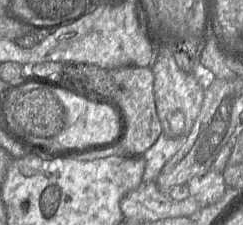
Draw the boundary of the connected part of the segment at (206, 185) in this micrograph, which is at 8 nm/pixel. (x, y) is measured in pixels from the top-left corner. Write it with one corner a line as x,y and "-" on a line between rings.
212,168
205,174
192,178
187,186
189,196
194,198
202,208
218,202
226,191
222,173

